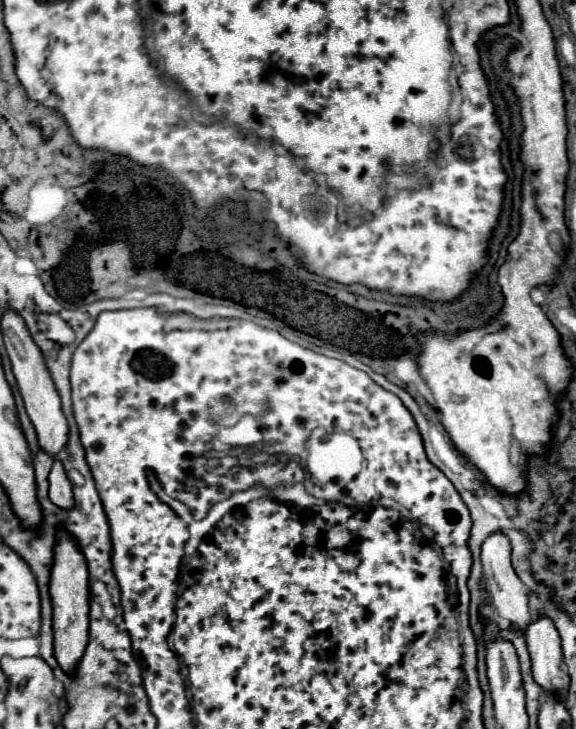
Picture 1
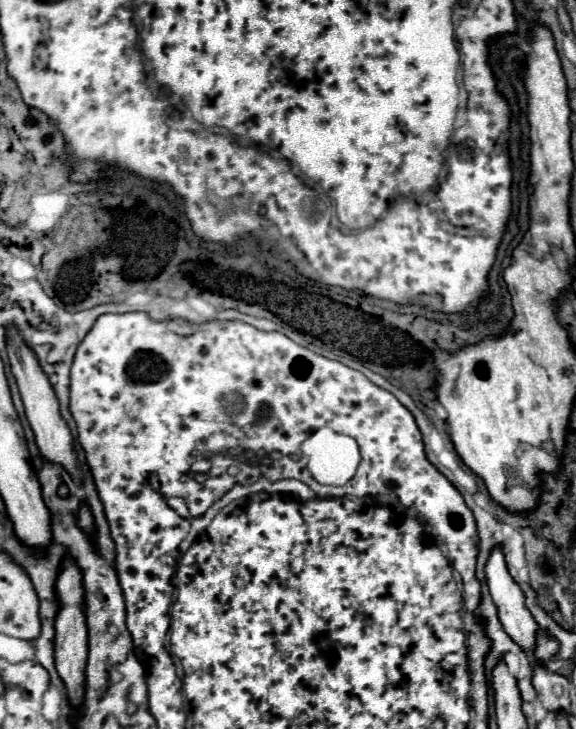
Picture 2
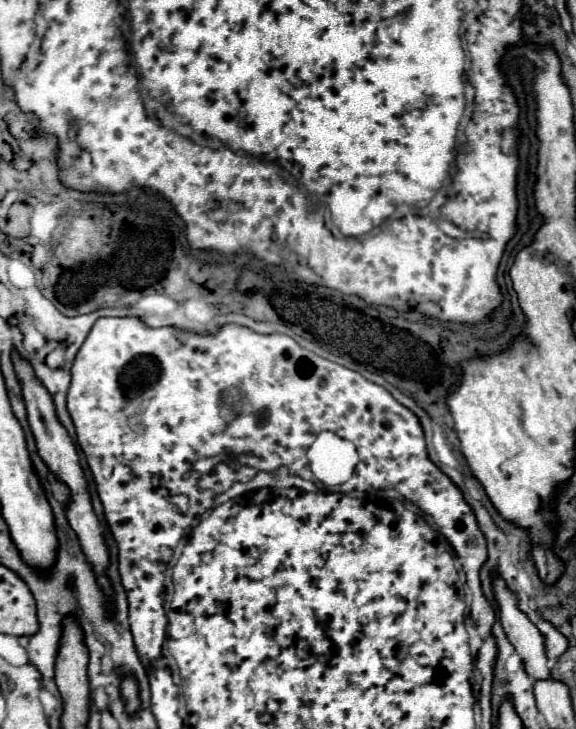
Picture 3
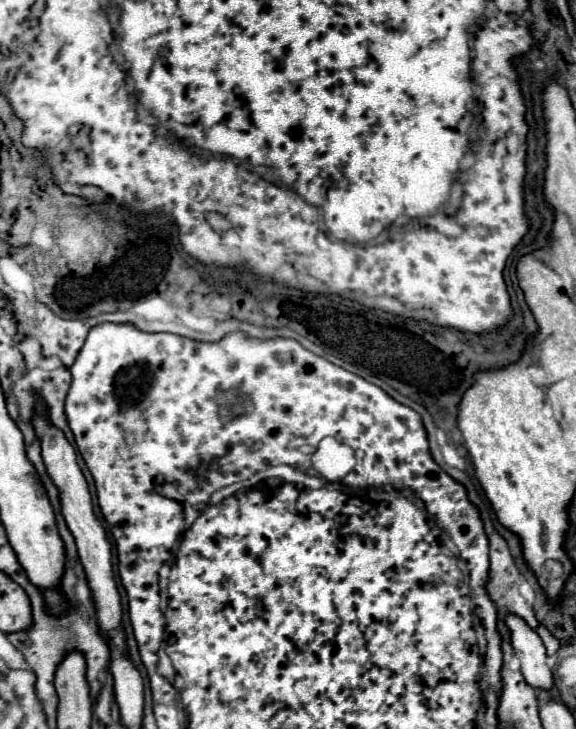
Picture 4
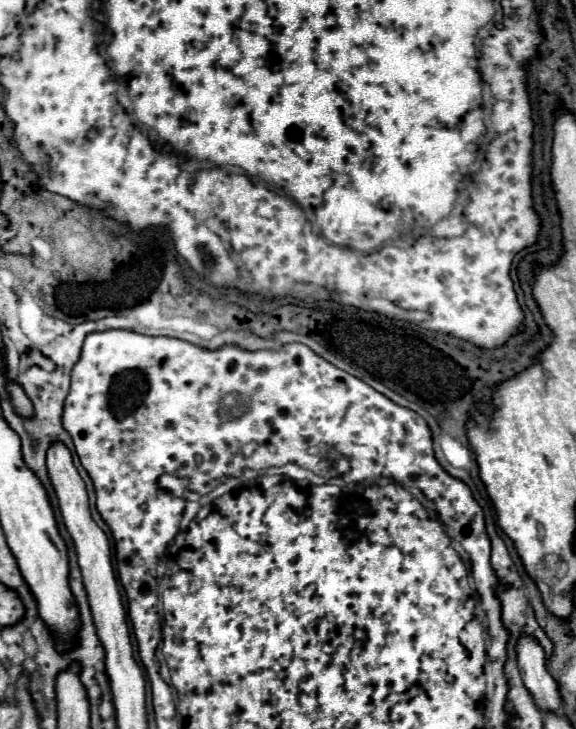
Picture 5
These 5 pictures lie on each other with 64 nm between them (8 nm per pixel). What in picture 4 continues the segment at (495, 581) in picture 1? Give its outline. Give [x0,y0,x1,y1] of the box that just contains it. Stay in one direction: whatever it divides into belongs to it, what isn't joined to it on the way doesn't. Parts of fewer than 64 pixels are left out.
[506,614,554,688]

